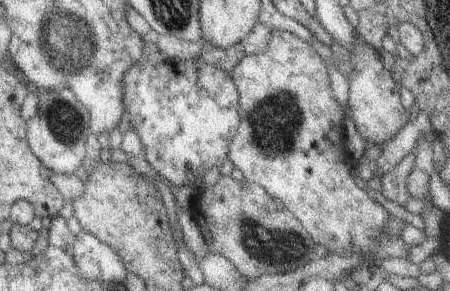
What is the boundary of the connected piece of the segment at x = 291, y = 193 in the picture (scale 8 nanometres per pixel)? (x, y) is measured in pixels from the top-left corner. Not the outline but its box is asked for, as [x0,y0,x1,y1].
[227,30,410,264]

